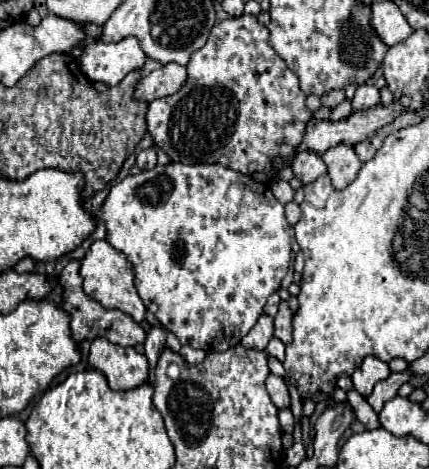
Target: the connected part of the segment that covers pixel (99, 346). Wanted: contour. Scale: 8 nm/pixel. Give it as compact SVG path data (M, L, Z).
M99 337L91 341L87 361L105 375L113 391L133 389L147 381L147 357L135 347L113 345L105 337Z

